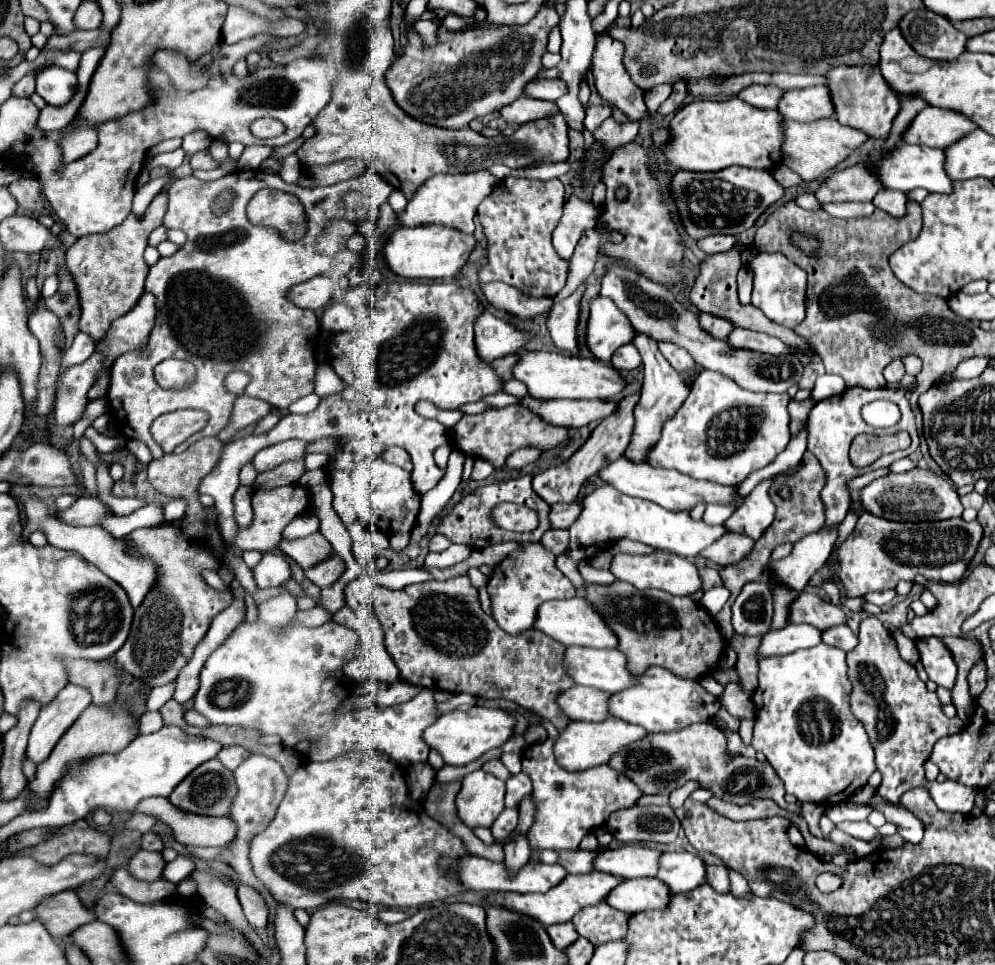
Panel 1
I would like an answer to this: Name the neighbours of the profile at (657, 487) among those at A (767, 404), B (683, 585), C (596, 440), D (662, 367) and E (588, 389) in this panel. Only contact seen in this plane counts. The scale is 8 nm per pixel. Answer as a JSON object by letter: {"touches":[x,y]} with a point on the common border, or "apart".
{"A":{"touches":[690,476]},"B":"apart","C":{"touches":[608,465]},"D":{"touches":[632,461]},"E":"apart"}

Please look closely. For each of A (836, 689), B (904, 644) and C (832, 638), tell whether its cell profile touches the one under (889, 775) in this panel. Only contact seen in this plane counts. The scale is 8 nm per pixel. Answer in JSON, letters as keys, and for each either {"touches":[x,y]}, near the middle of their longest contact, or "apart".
{"A":{"touches":[855,716]},"B":{"touches":[898,649]},"C":{"touches":[856,645]}}

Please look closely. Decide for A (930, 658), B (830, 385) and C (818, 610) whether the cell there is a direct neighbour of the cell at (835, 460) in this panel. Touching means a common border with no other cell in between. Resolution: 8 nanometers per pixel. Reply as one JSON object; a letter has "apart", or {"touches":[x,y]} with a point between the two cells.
{"A":"apart","B":{"touches":[831,395]},"C":"apart"}

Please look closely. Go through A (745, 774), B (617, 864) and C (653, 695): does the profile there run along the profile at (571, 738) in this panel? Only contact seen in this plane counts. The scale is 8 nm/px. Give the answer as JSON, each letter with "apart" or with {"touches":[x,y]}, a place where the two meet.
{"A":{"touches":[625,746]},"B":"apart","C":{"touches":[630,722]}}

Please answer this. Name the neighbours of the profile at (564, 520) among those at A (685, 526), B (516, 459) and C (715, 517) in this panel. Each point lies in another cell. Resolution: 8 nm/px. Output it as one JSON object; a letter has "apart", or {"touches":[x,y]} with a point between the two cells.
{"A":{"touches":[578,515]},"B":"apart","C":"apart"}

